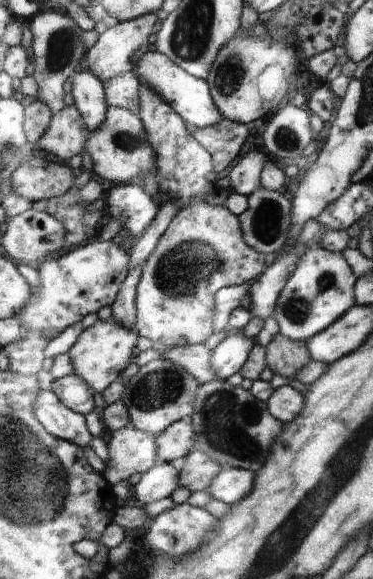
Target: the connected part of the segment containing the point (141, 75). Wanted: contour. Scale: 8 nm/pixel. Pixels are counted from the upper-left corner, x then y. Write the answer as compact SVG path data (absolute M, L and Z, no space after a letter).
M147 51L134 63L131 71L138 84L154 91L165 103L168 103L184 121L197 128L207 128L217 123L222 117L212 100L211 87L206 80L193 77L193 74L181 69L165 54L158 51Z

